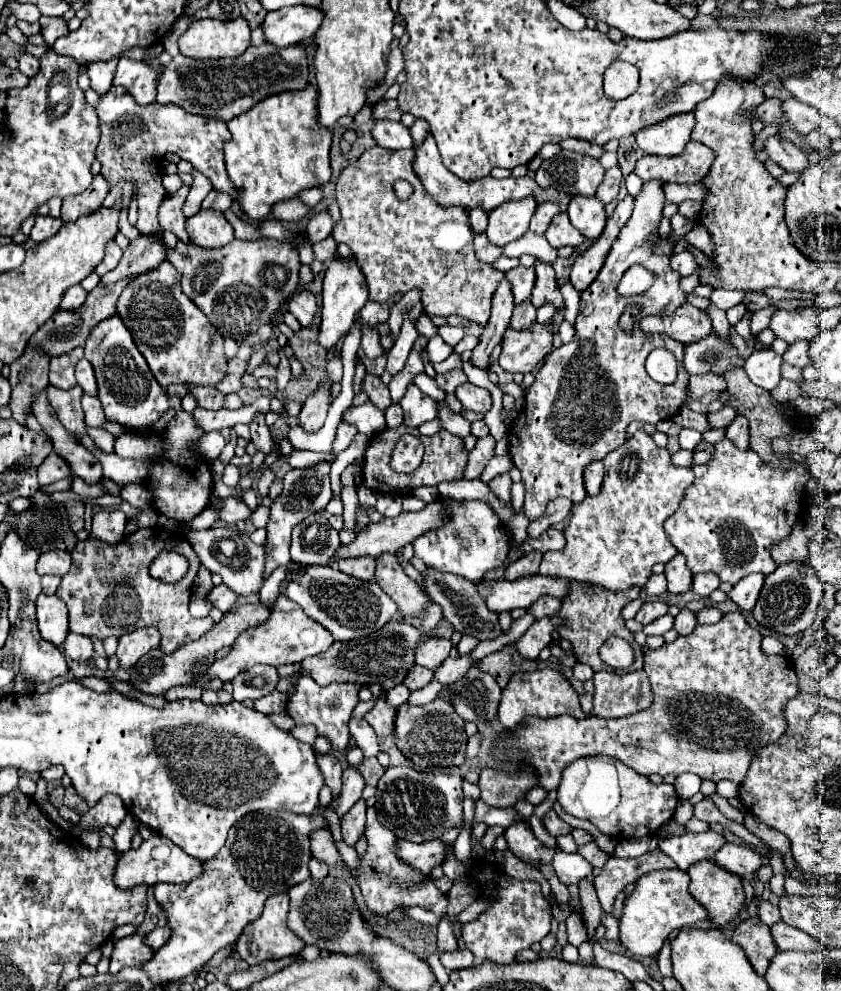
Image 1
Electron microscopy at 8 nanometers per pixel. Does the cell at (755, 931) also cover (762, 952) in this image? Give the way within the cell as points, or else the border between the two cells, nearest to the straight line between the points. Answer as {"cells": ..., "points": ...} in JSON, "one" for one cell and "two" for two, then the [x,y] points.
{"cells":"one","points":[[762,942]]}

